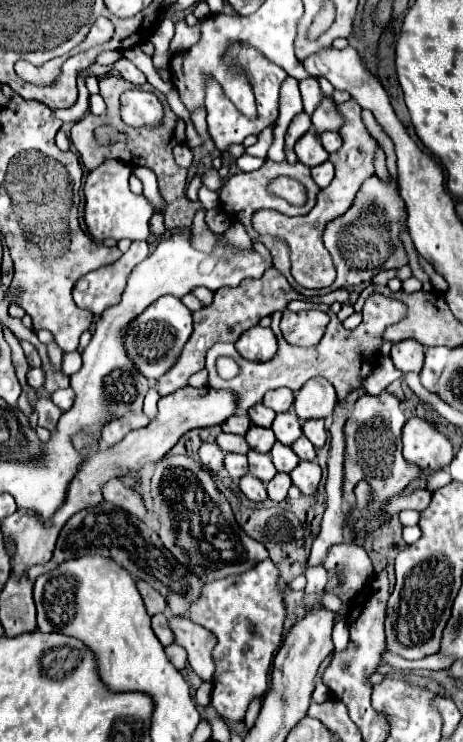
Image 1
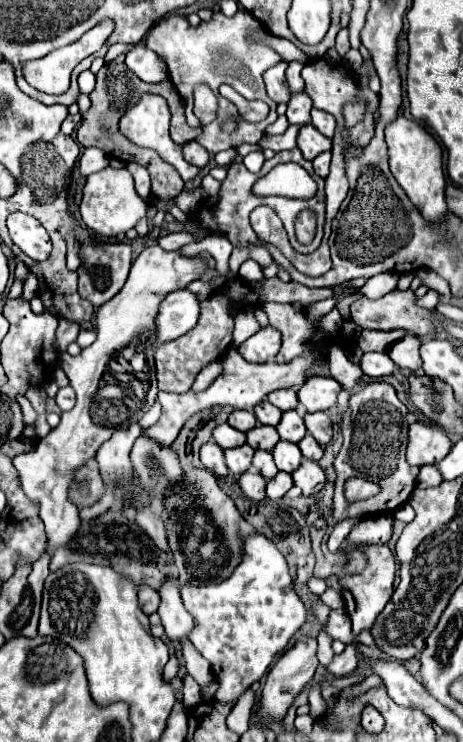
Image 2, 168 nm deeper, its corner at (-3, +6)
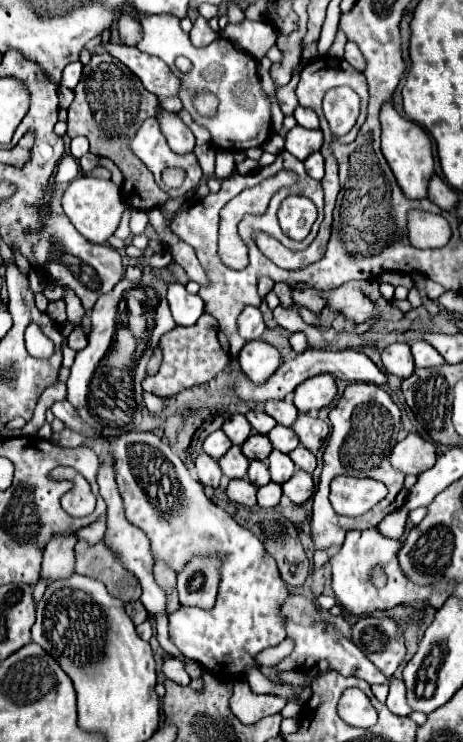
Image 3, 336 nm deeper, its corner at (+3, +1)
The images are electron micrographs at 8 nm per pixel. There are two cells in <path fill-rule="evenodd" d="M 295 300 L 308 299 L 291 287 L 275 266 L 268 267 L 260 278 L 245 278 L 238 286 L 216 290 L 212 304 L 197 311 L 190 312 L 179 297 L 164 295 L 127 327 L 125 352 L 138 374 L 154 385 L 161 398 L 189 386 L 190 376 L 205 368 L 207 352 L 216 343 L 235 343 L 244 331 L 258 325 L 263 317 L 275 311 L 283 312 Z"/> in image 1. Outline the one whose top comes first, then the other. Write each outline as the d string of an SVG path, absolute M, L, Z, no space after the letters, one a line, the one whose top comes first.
M275 266L268 267L260 278L245 278L238 286L216 290L212 304L192 312L193 332L187 344L184 344L175 365L153 383L160 398L189 386L190 376L205 368L207 352L216 343L235 343L244 331L258 325L263 317L270 316L275 311L283 312L295 300L308 299L291 287L284 274Z
M164 295L149 305L126 329L125 352L138 370L138 374L153 384L175 365L180 352L193 332L193 315L179 297Z

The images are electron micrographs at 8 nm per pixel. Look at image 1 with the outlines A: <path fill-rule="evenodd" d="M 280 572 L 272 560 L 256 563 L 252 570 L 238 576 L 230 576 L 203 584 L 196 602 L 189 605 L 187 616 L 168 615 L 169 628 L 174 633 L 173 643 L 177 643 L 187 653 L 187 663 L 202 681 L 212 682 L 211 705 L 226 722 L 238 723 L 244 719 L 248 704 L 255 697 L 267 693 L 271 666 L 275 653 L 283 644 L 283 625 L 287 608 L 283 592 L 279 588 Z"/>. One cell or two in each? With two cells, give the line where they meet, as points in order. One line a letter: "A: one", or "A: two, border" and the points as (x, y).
A: two, border (186, 616), (207, 628), (216, 638), (211, 650), (214, 665), (212, 681)

